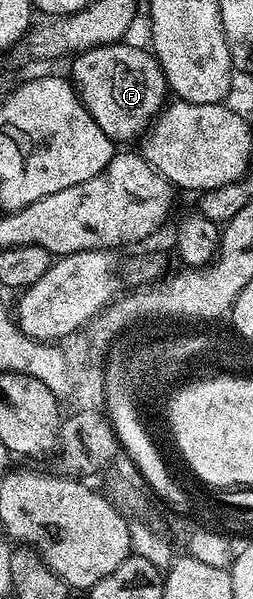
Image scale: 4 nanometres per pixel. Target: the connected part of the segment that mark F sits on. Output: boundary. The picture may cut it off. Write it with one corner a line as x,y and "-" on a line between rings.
125,40
106,42
104,46
85,50
72,59
73,88
87,112
91,112
91,120
103,128
114,144
140,139
167,102
165,73
156,57
148,49
140,50
127,43

